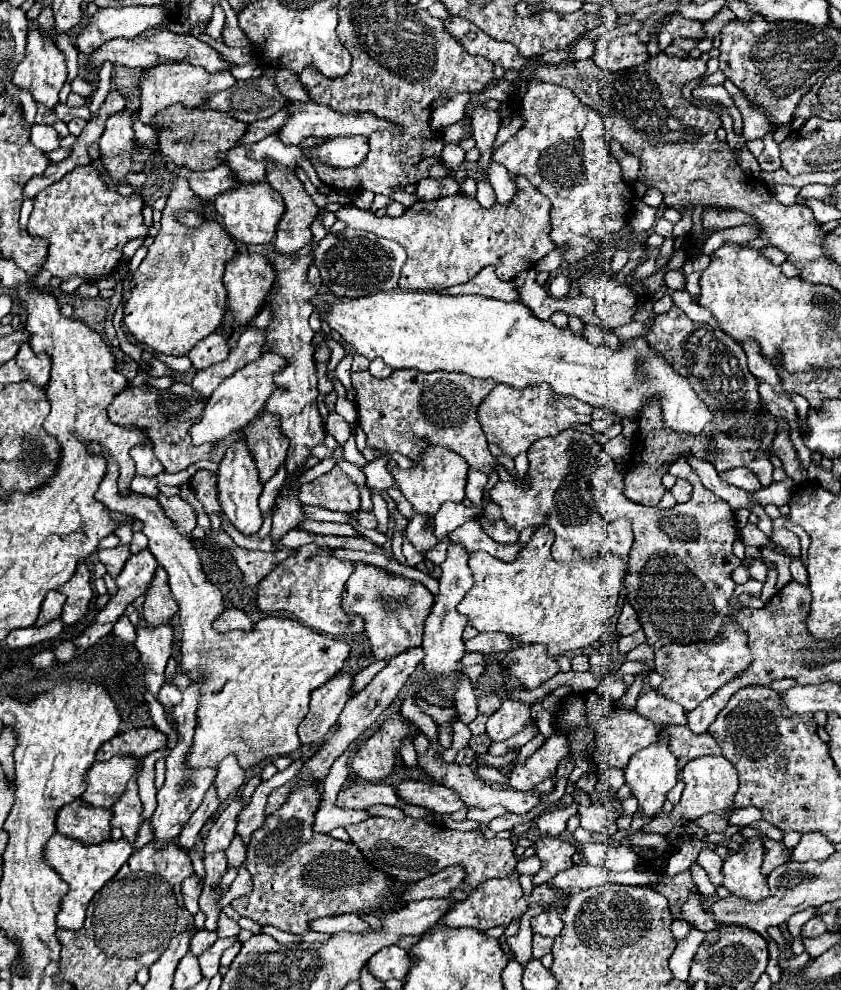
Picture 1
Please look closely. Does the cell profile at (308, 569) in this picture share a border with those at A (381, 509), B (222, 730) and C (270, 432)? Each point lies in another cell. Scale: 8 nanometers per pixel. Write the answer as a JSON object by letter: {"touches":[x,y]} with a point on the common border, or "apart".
{"A":"apart","B":{"touches":[304,624]},"C":"apart"}

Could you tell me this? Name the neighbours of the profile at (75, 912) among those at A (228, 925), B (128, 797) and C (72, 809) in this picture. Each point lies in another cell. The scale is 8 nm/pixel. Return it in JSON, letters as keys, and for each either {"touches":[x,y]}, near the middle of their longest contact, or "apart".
{"A":"apart","B":{"touches":[127,841]},"C":{"touches":[81,840]}}

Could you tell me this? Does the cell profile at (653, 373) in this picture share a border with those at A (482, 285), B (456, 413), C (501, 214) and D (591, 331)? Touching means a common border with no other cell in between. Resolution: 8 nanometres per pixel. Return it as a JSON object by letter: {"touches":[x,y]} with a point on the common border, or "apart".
{"A":{"touches":[476,294]},"B":{"touches":[447,371]},"C":{"touches":[415,290]},"D":{"touches":[590,342]}}

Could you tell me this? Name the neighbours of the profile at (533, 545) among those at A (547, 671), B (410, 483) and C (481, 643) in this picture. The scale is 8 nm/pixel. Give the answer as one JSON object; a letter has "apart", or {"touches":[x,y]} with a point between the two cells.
{"A":{"touches":[541,643]},"B":"apart","C":{"touches":[499,631]}}

